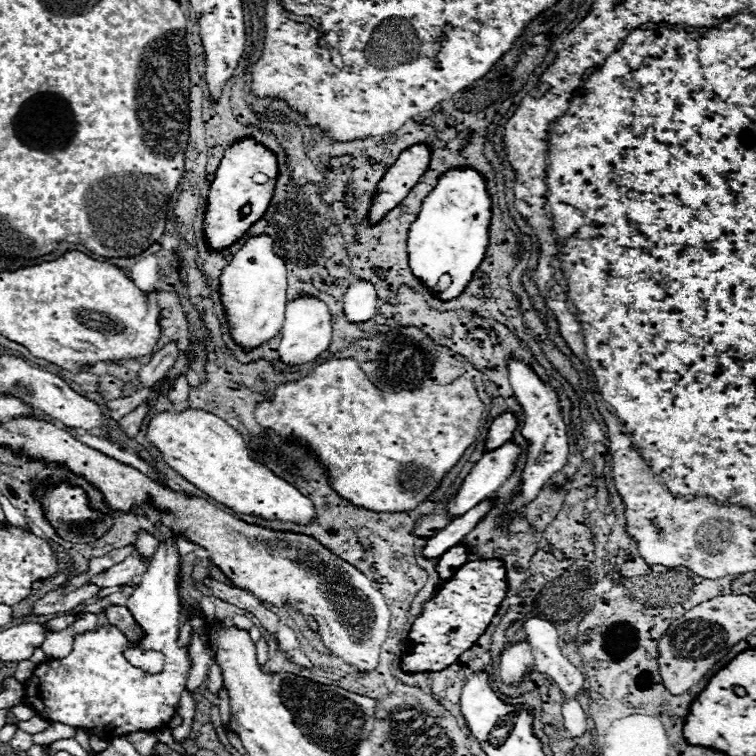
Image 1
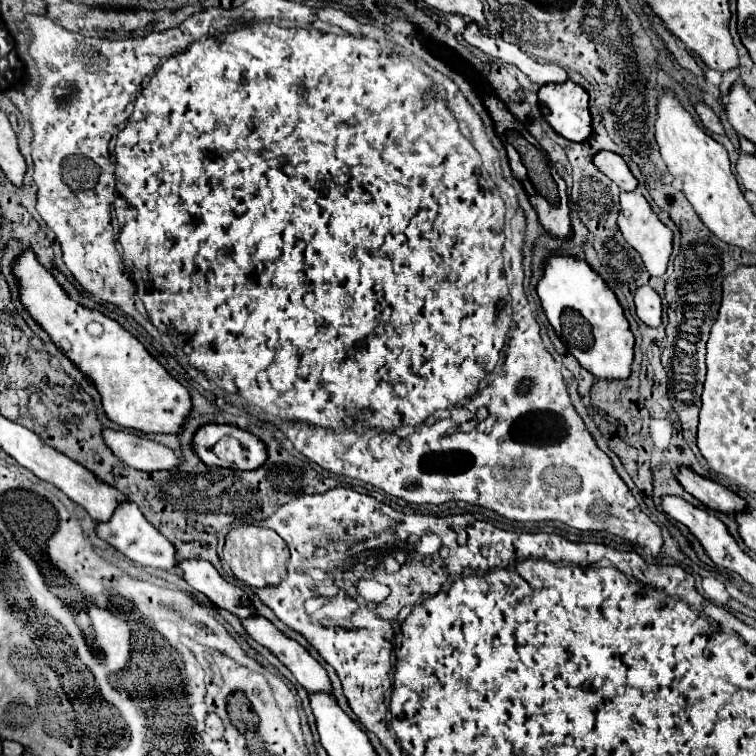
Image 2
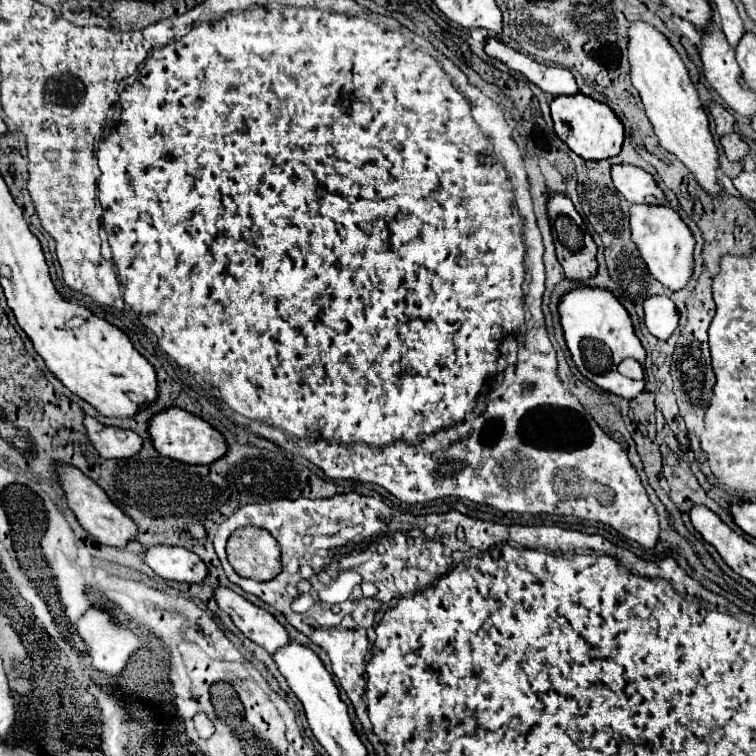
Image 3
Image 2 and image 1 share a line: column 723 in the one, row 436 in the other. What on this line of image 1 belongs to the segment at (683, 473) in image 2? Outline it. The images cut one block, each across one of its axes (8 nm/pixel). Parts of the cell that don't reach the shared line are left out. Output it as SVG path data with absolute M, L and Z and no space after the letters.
M510 412L500 414L488 430L488 436L486 436L486 442L484 442L484 452L496 450L496 446L502 446L504 442L508 442L512 438L516 426L518 426L518 422L516 422L514 414L510 414Z

